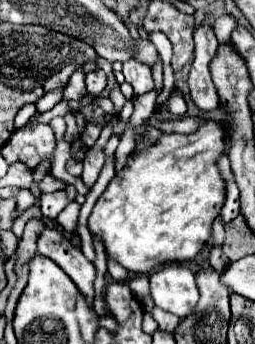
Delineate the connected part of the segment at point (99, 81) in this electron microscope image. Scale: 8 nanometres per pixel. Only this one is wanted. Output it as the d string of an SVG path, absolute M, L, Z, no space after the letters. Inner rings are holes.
M99 70L89 72L89 74L85 76L85 84L87 84L87 92L89 92L89 94L93 94L93 96L101 94L101 92L105 90L105 86L107 86L105 76L103 76L103 72L99 72ZM99 76L101 76L101 78L99 78Z

